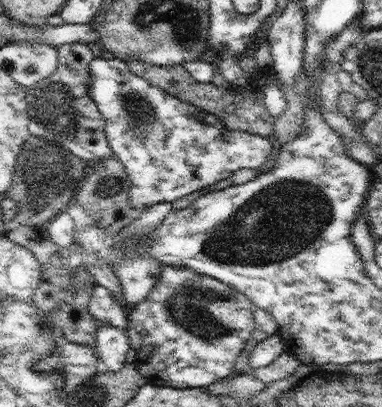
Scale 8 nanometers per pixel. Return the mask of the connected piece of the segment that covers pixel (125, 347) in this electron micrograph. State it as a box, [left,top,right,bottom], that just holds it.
[96,324,131,372]

